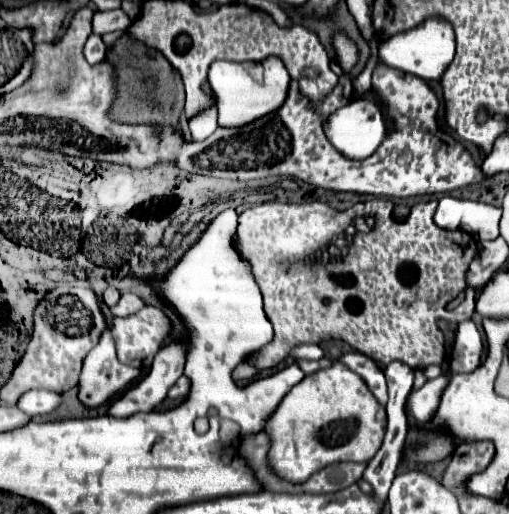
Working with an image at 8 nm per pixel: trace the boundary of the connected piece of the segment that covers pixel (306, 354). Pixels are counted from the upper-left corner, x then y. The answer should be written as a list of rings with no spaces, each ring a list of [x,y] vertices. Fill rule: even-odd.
[[[301,343],[301,345],[295,345],[289,353],[291,359],[321,359],[323,357],[323,351],[319,345],[313,345],[313,343]]]

